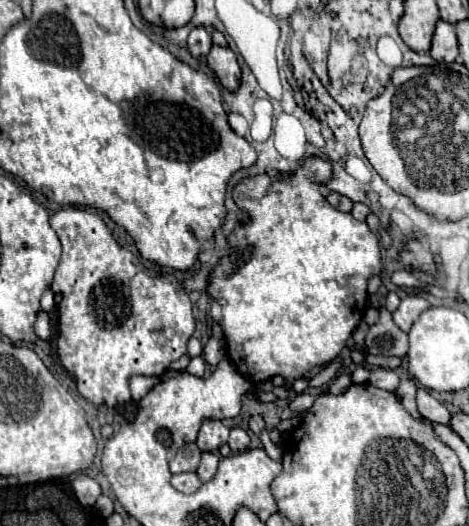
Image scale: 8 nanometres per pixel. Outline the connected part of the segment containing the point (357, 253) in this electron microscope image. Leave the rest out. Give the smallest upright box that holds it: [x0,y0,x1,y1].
[207,158,381,390]

